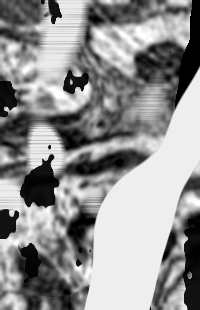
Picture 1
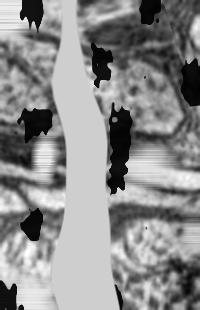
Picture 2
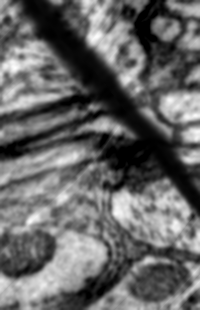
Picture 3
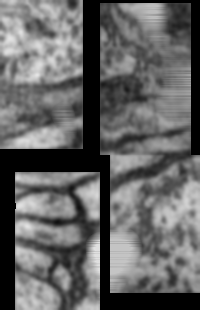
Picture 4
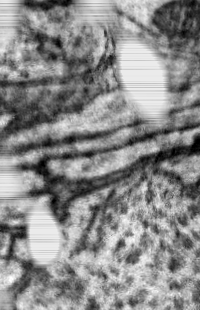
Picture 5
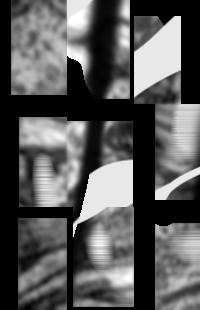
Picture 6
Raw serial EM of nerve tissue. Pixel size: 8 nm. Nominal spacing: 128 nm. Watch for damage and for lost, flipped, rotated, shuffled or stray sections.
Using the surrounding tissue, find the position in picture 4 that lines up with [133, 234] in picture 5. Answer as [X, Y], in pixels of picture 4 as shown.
[180, 224]

